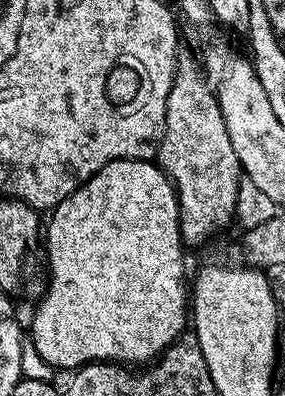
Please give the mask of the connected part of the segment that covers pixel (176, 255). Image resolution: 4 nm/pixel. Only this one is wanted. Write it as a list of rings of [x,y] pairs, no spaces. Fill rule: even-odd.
[[[117,159],[108,161],[104,169],[96,172],[82,187],[76,188],[64,201],[60,201],[49,212],[50,224],[44,227],[44,247],[46,259],[50,262],[50,284],[46,296],[34,311],[34,320],[28,327],[28,339],[36,345],[36,353],[48,361],[55,369],[70,367],[77,369],[87,363],[116,363],[119,365],[146,365],[167,351],[188,327],[188,275],[186,279],[186,259],[182,256],[184,244],[178,220],[178,192],[174,184],[163,173],[157,162],[149,159]]]

